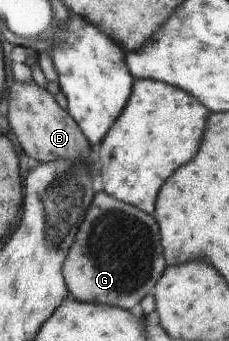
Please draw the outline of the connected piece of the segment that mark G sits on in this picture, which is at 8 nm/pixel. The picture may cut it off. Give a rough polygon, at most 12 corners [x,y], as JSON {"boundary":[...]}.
{"boundary":[[99,188],[63,264],[131,311],[166,266],[156,221]]}

